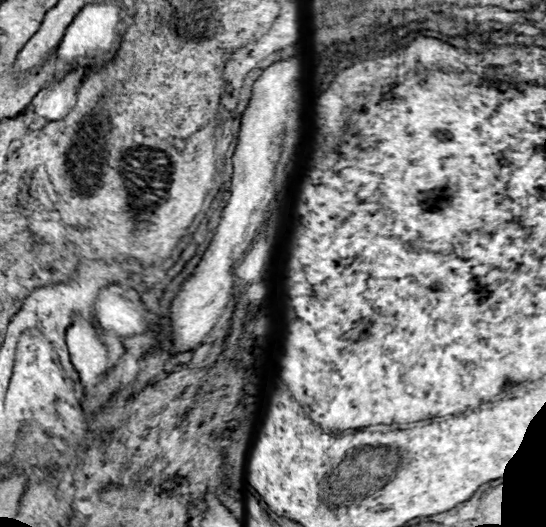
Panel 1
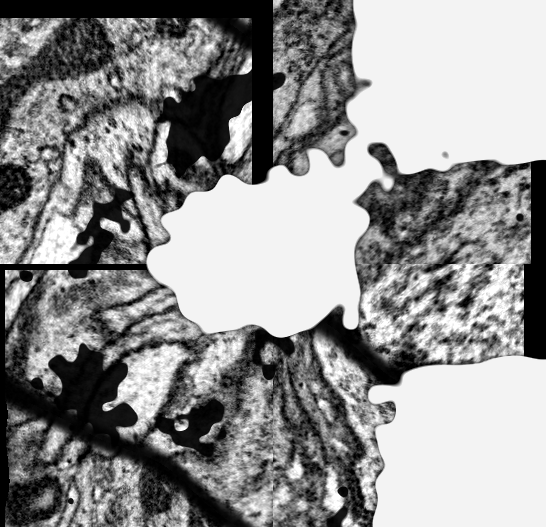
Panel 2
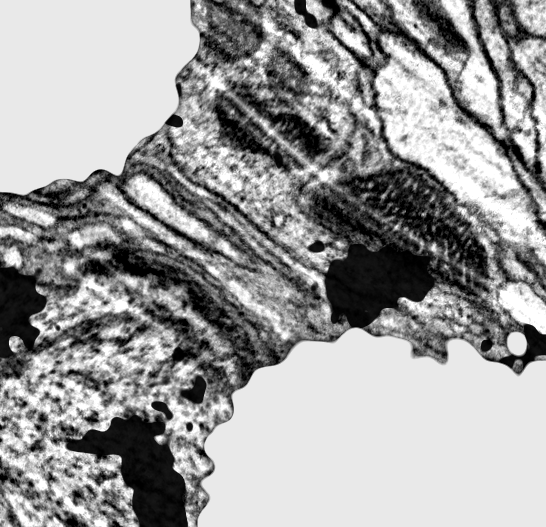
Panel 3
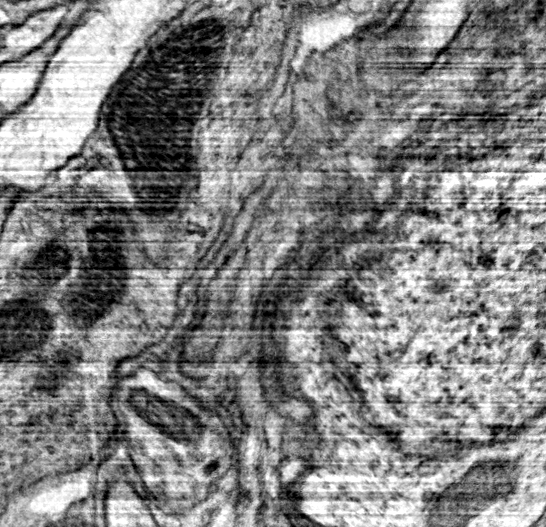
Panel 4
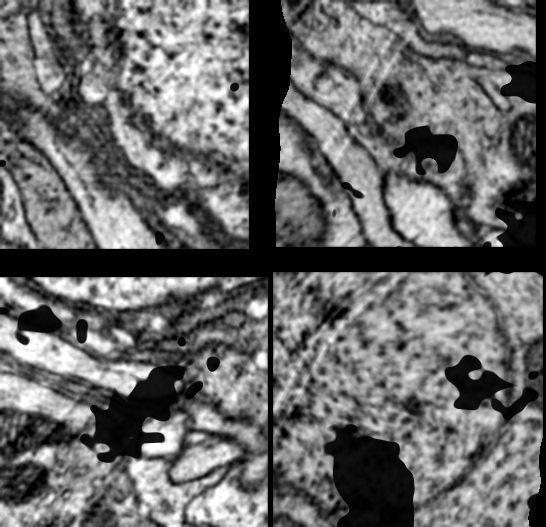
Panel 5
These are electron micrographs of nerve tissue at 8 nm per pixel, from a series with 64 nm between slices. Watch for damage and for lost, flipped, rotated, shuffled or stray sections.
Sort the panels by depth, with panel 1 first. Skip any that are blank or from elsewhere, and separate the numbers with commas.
1, 5, 2, 3, 4

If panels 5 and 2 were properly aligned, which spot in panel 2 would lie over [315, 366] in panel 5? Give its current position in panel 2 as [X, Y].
[490, 317]

